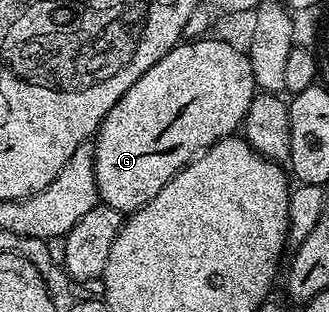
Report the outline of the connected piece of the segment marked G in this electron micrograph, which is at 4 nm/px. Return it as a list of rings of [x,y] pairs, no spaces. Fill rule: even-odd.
[[[214,36],[185,40],[159,59],[107,112],[95,135],[95,182],[98,199],[104,205],[128,216],[143,208],[184,166],[189,165],[202,150],[209,149],[221,138],[238,133],[247,116],[247,108],[255,93],[248,53]]]

